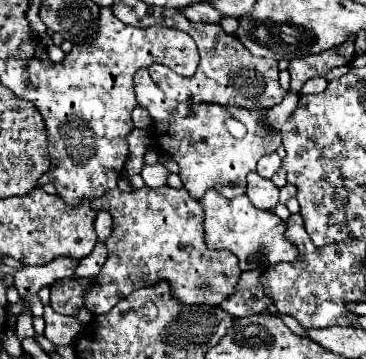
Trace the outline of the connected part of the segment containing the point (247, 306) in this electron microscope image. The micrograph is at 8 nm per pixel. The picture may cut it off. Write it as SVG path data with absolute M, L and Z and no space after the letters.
M266 267L242 271L236 291L220 307L228 311L232 317L247 317L265 311L272 304L272 300L262 291L259 282L264 271Z

